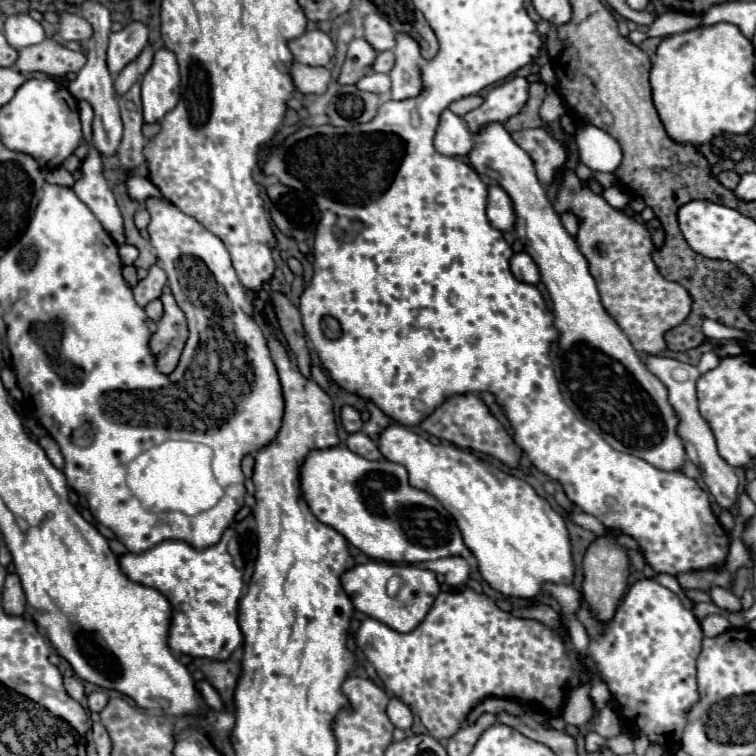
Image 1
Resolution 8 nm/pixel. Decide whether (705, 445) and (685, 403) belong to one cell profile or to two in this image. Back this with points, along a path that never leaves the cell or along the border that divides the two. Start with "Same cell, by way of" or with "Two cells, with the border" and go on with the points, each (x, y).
Same cell, by way of (692, 426)

